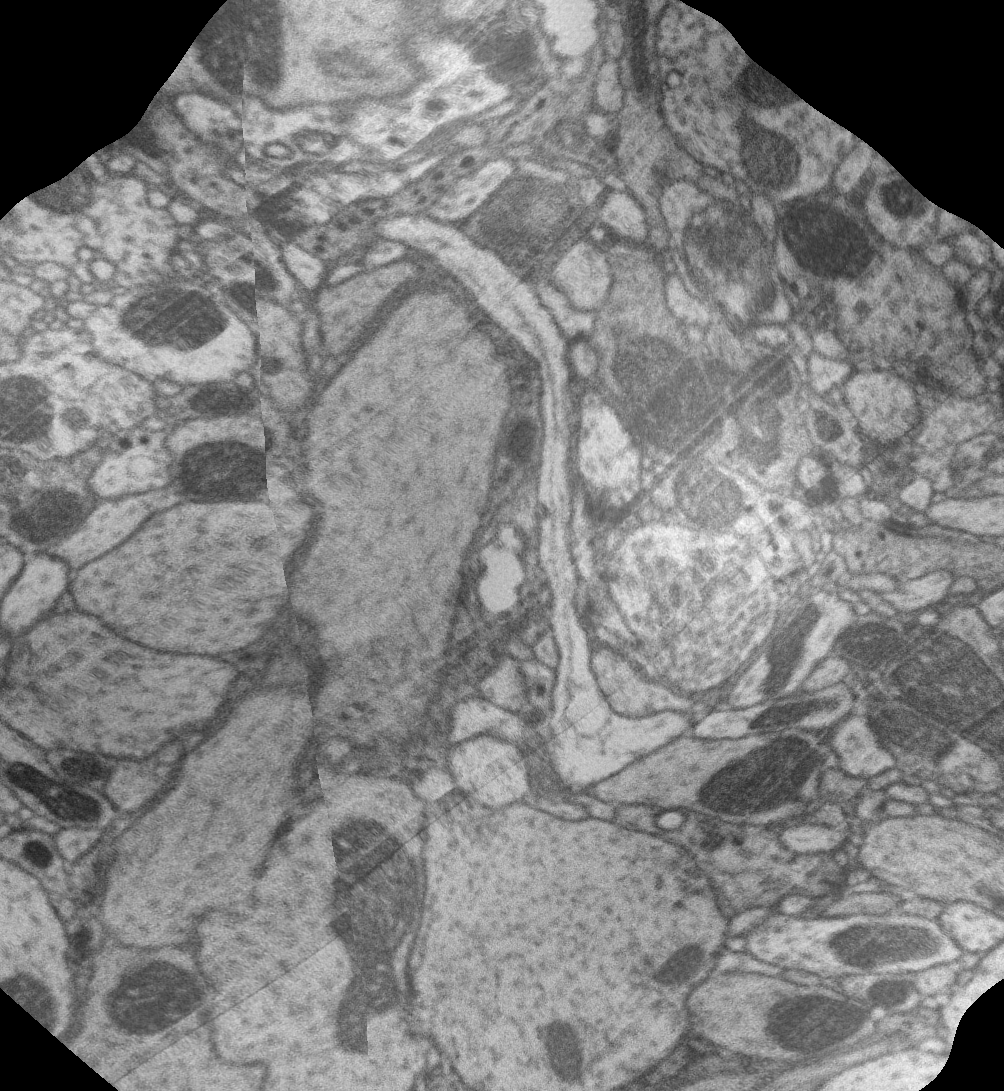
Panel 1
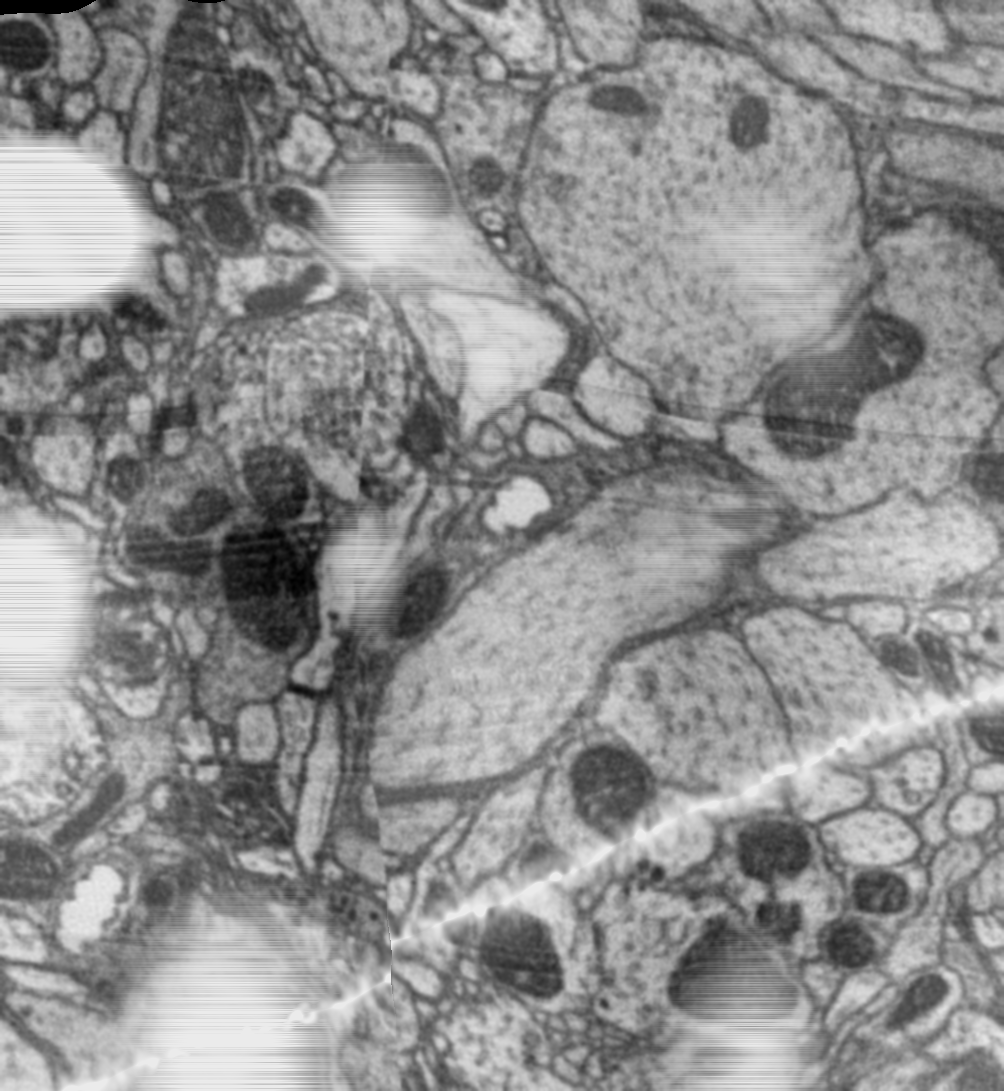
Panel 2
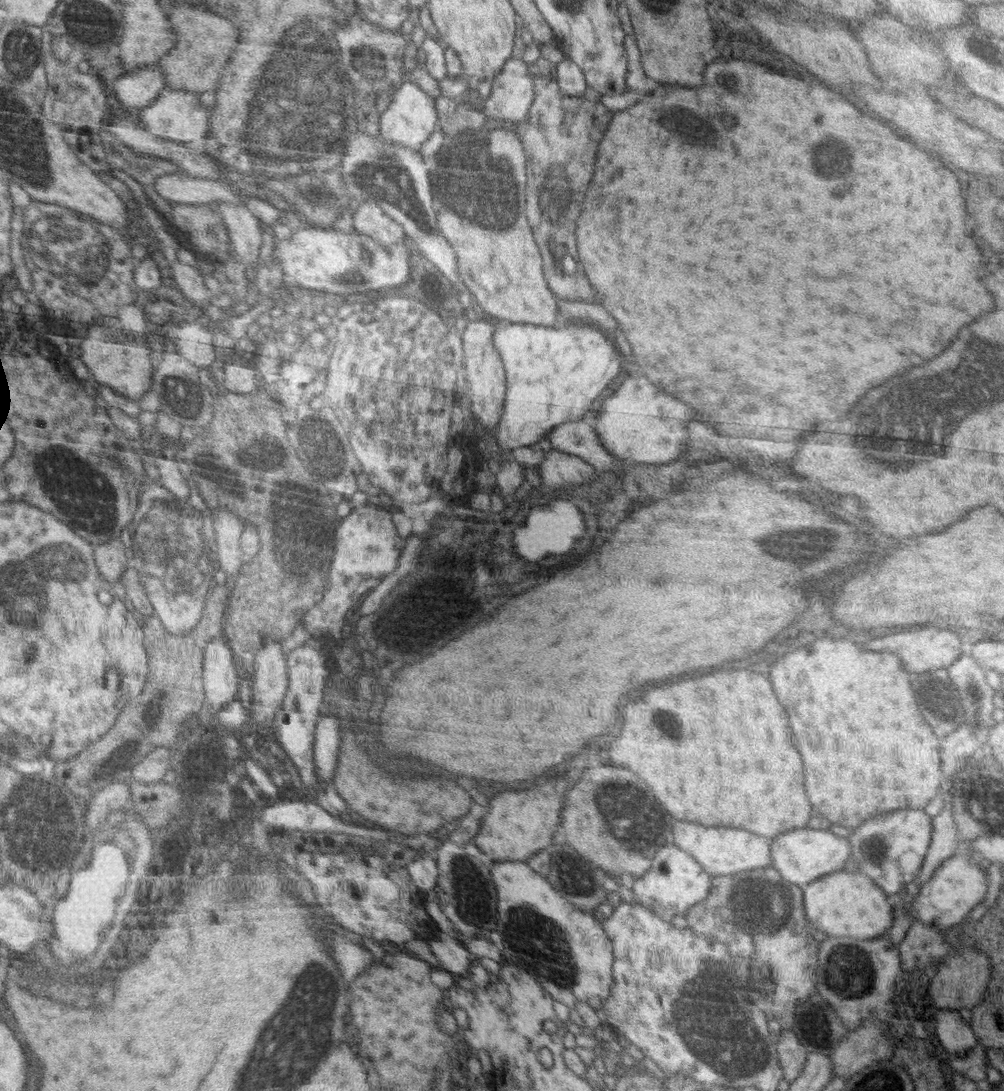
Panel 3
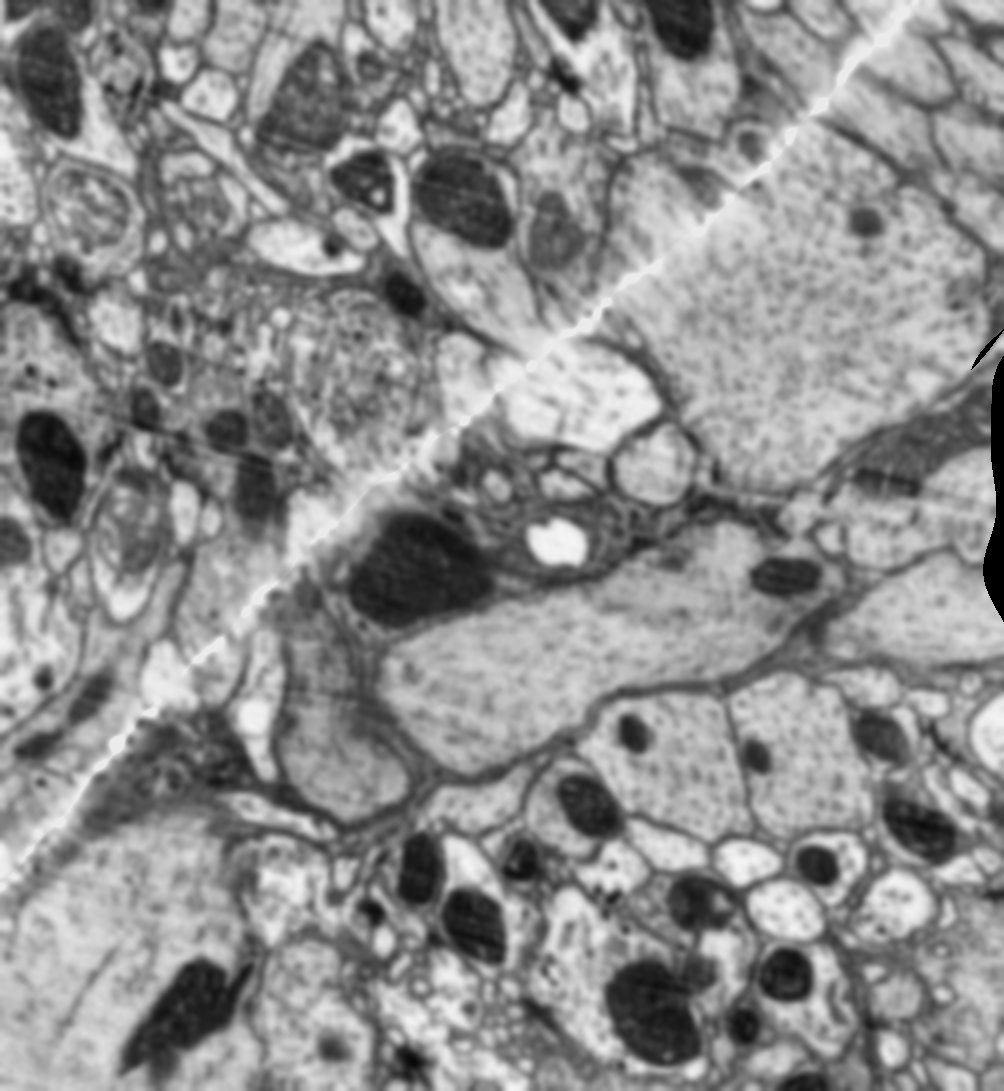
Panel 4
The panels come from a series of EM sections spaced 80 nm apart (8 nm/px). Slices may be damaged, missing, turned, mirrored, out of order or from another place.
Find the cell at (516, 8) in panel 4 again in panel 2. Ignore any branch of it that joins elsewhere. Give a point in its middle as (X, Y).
(438, 16)

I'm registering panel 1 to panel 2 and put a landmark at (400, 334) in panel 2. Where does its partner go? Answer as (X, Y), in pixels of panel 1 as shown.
(663, 675)

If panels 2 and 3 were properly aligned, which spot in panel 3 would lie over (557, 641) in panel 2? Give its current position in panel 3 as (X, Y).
(565, 677)

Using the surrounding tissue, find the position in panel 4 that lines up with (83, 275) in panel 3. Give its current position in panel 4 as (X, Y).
(99, 235)

